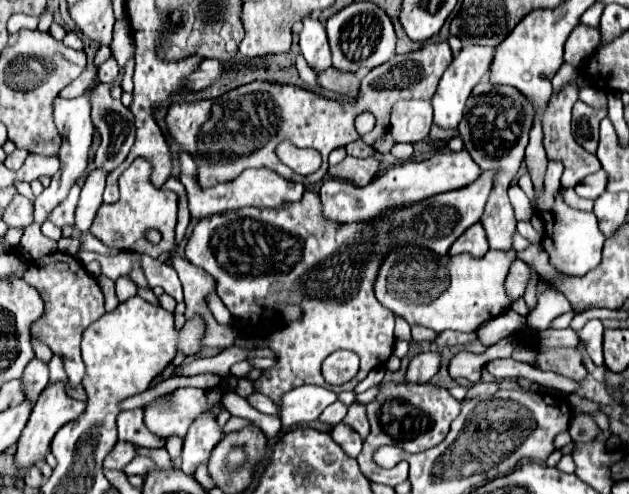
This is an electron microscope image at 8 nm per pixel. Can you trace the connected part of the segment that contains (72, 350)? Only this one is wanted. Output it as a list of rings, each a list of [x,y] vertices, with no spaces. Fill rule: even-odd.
[[[54,252],[34,260],[28,270],[22,274],[22,280],[40,292],[44,300],[44,314],[32,324],[30,334],[36,336],[38,342],[46,344],[54,354],[58,354],[64,362],[64,370],[72,384],[80,384],[84,376],[84,362],[80,356],[80,340],[82,332],[96,322],[104,310],[104,296],[96,284],[96,280],[86,272],[82,262],[70,254]]]

